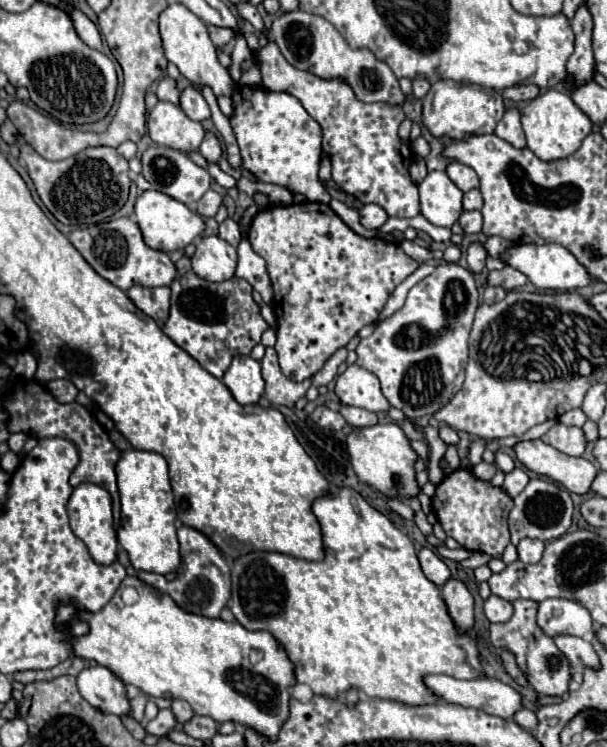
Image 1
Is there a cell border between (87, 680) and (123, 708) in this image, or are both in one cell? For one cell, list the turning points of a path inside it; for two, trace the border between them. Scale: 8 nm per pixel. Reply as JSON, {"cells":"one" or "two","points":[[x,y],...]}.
{"cells":"one","points":[[108,694]]}

